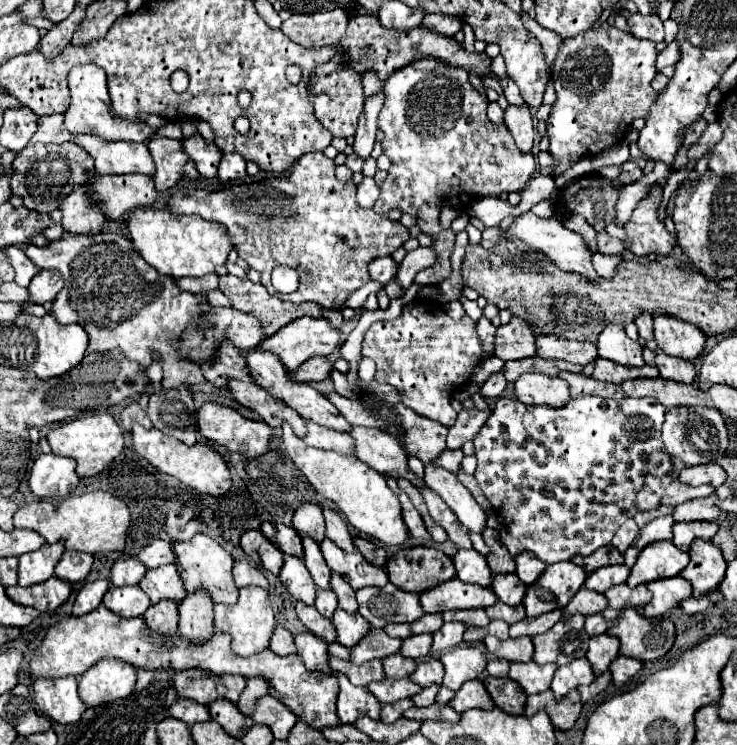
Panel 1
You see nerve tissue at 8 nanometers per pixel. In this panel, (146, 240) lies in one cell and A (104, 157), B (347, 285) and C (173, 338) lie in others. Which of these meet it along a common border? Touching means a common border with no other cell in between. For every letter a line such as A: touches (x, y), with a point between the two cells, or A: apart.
A: apart
B: touches (205, 220)
C: touches (147, 262)

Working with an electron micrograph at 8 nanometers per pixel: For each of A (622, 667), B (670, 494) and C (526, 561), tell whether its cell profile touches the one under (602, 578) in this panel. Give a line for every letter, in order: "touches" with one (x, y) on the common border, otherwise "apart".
A: apart
B: apart
C: apart

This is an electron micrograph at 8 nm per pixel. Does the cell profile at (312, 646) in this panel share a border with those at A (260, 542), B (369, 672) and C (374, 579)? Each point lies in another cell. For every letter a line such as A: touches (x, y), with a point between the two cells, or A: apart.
A: apart
B: touches (328, 664)
C: apart

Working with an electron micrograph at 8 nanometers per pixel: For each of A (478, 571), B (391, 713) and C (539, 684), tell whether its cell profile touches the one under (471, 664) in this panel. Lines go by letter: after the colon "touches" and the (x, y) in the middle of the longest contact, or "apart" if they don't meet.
A: apart
B: apart
C: apart

